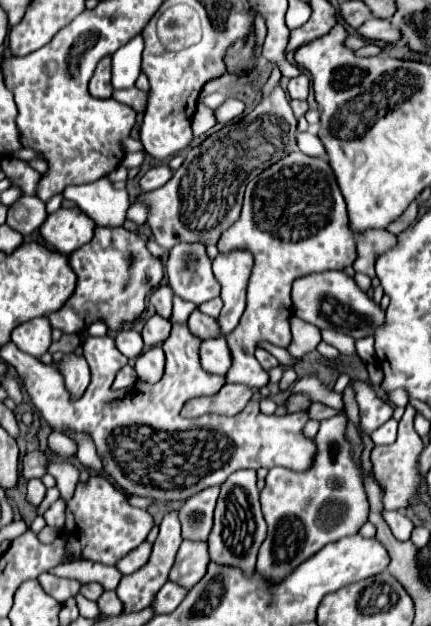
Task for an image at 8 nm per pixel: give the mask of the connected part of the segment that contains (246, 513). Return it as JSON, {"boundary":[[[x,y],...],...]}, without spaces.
{"boundary":[[[240,470],[228,476],[228,480],[220,486],[220,498],[214,512],[214,528],[210,532],[210,558],[216,564],[240,568],[244,576],[252,576],[256,566],[258,548],[266,536],[266,522],[260,508],[260,490],[256,488],[256,472]]]}

